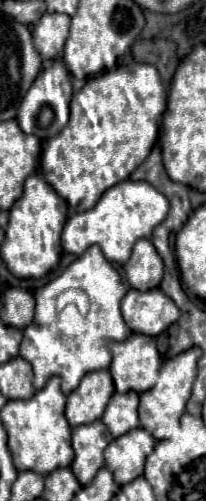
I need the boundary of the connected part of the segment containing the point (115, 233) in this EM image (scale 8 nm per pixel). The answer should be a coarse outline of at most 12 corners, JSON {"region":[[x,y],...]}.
{"region":[[145,181],[107,189],[71,215],[61,245],[81,255],[99,245],[125,265],[169,203]]}

